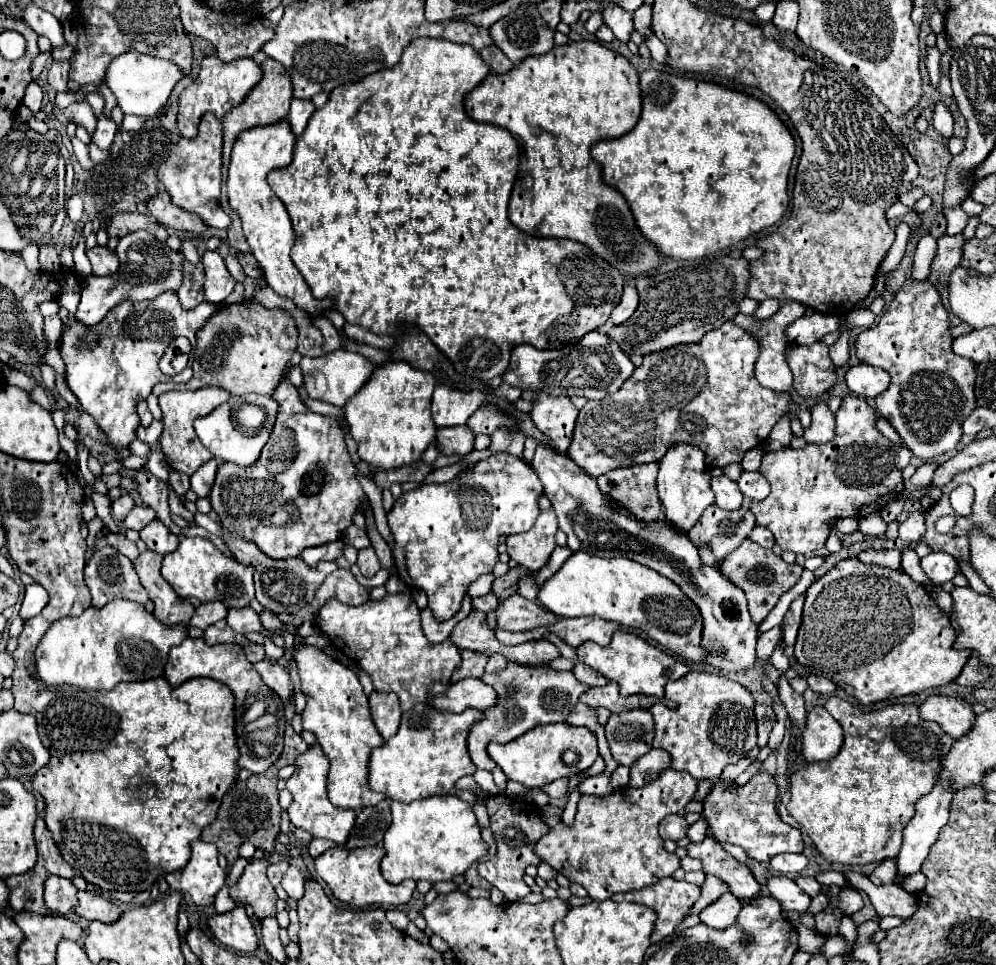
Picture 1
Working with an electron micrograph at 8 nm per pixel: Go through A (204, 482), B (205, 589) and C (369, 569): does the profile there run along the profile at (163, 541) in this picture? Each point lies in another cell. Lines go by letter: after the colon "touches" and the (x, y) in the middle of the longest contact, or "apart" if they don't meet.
A: apart
B: touches (176, 548)
C: apart

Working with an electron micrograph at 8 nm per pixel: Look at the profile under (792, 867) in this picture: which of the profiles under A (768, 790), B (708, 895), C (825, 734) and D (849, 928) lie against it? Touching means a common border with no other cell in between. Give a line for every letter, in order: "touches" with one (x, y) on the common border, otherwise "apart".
A: touches (784, 852)
B: apart
C: apart
D: apart

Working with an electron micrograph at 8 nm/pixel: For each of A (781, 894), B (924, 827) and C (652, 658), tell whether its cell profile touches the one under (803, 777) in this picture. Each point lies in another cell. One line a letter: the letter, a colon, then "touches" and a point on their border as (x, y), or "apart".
A: apart
B: touches (911, 818)
C: apart

